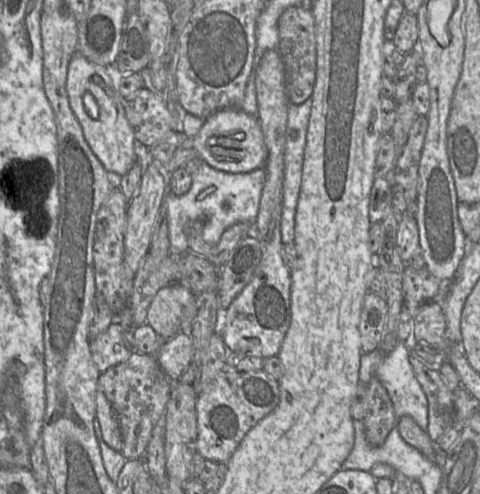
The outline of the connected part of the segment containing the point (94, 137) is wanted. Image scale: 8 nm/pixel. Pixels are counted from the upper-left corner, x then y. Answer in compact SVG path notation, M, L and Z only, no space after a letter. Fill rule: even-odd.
M76 51L70 60L68 66L68 76L67 76L67 94L69 98L70 107L82 127L84 138L91 148L92 152L102 163L107 172L114 172L120 176L125 175L138 161L138 156L135 151L135 138L133 130L128 123L128 119L125 113L125 101L121 98L118 86L119 78L121 74L113 64L112 66L102 66L87 60L81 53ZM90 92L95 102L98 106L97 112L94 107L85 107L84 105L84 94Z

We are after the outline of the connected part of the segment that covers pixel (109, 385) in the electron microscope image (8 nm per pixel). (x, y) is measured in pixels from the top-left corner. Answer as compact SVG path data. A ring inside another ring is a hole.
M134 351L126 361L100 374L98 389L106 395L119 422L122 455L127 460L143 459L152 429L165 412L171 391L171 381L161 369L156 354Z

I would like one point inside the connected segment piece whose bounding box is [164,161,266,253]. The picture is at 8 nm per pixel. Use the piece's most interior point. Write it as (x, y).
(236, 197)

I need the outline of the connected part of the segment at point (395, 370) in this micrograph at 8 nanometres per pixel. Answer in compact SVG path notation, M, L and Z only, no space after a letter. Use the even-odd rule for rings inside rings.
M398 342L393 351L383 354L379 349L362 353L360 358L359 382L368 384L372 377L377 377L387 390L392 401L396 424L404 415L411 416L419 427L427 432L428 401L426 394L417 380L409 360L410 348L404 342Z

